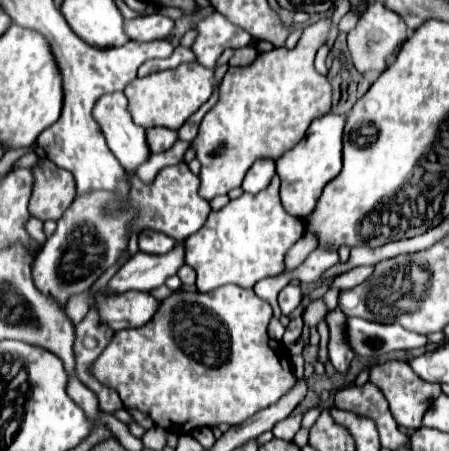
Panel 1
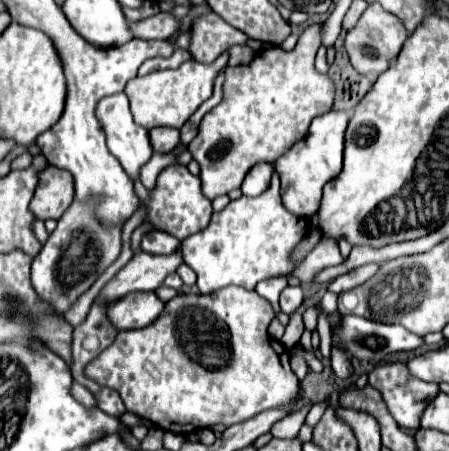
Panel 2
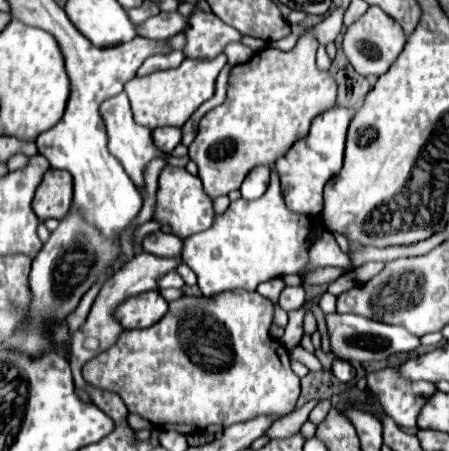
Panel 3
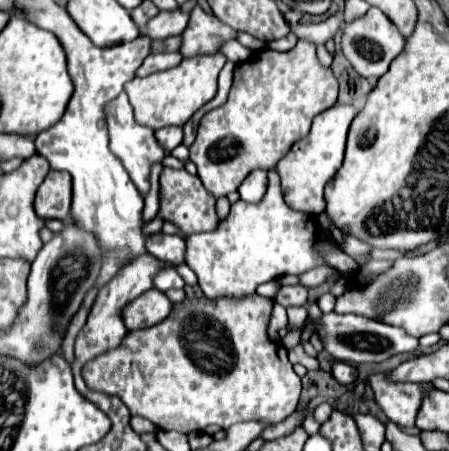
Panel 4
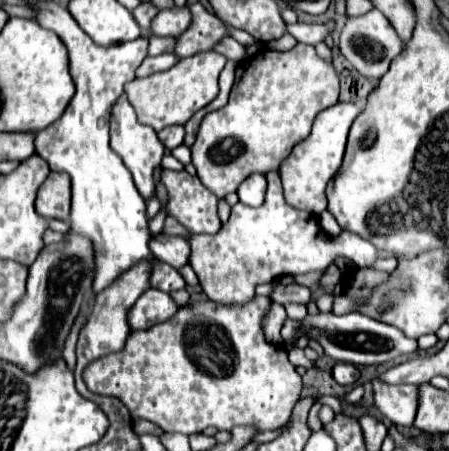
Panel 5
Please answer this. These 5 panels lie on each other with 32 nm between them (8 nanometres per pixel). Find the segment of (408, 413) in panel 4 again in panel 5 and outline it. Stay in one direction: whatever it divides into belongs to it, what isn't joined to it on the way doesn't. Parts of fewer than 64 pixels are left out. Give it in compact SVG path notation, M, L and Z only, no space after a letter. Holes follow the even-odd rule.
M378 380L374 382L374 408L398 428L412 426L416 416L416 400L418 400L416 386L408 384L390 386L380 384Z

